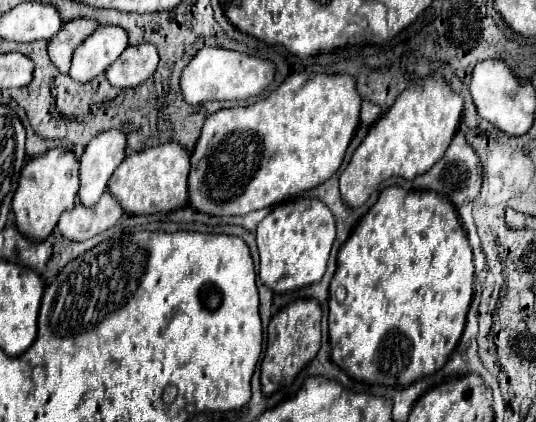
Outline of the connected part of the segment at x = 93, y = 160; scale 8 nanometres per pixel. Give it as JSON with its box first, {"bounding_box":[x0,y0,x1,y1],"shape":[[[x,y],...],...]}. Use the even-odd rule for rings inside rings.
{"bounding_box":[80,130,126,206],"shape":[[[120,130],[100,132],[90,140],[80,158],[80,192],[84,206],[94,206],[104,194],[112,172],[126,158],[126,136]]]}

